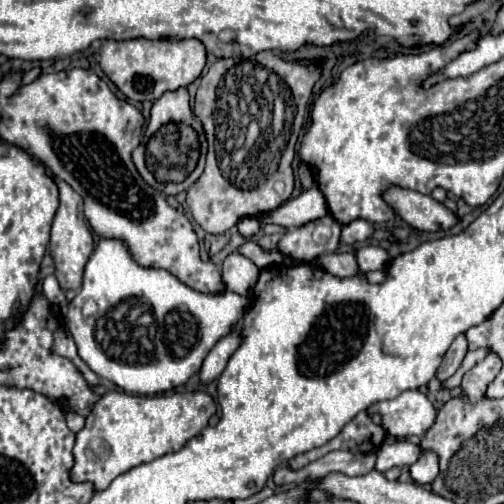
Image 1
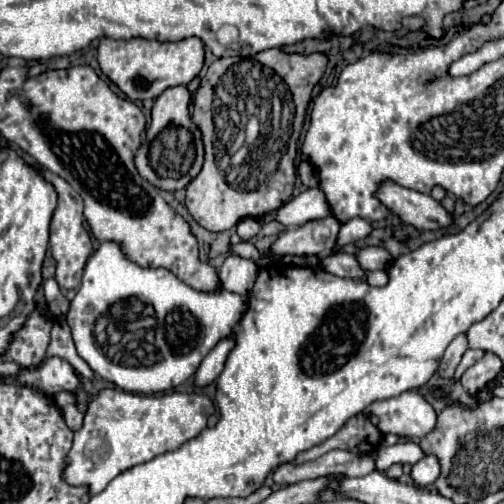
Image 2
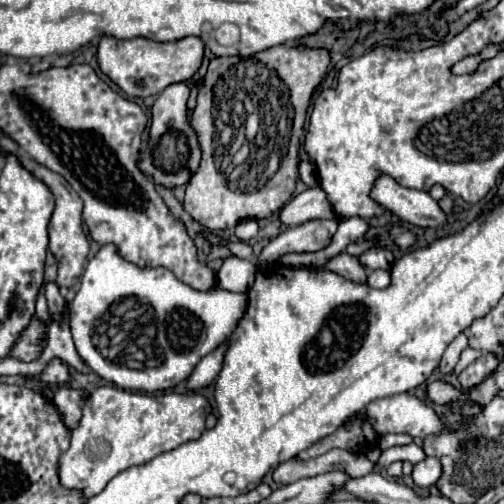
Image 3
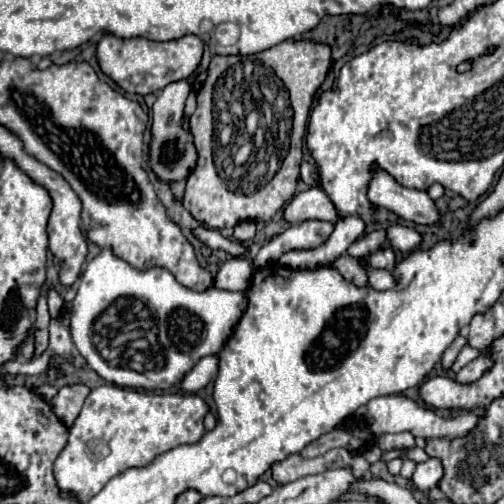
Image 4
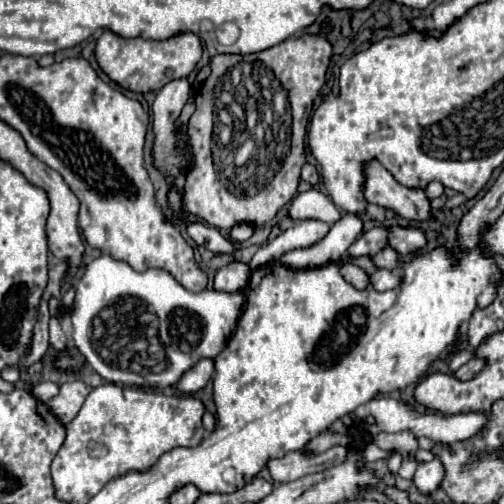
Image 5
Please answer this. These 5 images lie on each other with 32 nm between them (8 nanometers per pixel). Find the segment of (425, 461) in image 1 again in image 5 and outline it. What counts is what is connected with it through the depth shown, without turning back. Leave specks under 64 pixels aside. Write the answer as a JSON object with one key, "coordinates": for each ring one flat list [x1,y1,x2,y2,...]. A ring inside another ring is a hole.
{"coordinates":[[434,458,430,462,418,464,416,474,414,474,414,486,422,494,430,494,440,486,442,478,444,478,444,466,442,466,442,462,438,458]]}

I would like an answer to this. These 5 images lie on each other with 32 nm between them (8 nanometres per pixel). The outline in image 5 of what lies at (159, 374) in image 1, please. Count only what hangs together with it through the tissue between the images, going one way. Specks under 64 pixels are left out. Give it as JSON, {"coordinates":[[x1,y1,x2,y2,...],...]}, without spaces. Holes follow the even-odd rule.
{"coordinates":[[104,252,92,260,76,288,76,300,72,306,72,340,86,362,108,382,126,384,138,388,168,388,178,384,184,372,188,372,202,358,216,358,236,328,246,297,243,292,218,292,202,290,190,292,180,286,174,276,160,268,136,272,130,264,112,258]]}

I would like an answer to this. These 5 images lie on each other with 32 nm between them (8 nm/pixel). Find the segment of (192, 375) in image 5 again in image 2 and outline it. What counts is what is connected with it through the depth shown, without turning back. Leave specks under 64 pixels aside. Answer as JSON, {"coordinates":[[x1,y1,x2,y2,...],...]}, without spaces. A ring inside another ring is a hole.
{"coordinates":[[232,336,220,340,220,344,216,344,216,348,212,348,212,352,202,360,200,368,196,370,196,386,206,386,220,376,228,352,232,352]]}

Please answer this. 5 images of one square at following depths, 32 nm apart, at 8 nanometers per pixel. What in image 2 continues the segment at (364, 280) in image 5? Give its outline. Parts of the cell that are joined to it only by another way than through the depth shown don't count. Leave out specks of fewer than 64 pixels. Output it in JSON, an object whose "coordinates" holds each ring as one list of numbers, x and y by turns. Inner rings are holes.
{"coordinates":[[334,252,330,256,324,256,320,260,320,264,324,266,326,272,332,272,334,276,342,276,342,278,364,278,364,270,358,266,356,256,346,254,346,252]]}

